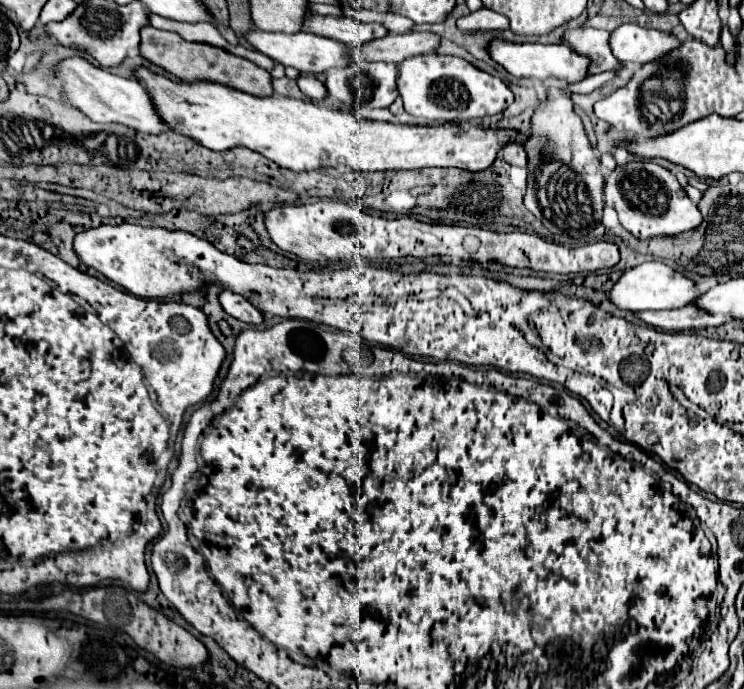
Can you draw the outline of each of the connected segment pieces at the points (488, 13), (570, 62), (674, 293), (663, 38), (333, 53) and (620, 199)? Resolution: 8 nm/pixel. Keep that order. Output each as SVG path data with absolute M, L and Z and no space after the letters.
M479 9L475 13L469 13L467 17L457 19L457 27L461 31L477 31L477 29L509 29L509 19L501 13L495 13L491 9Z
M493 39L487 45L487 51L493 61L505 67L513 77L535 77L539 81L547 79L563 79L569 83L577 83L587 77L589 59L583 55L575 55L567 45L541 45L541 43L511 43L503 39Z
M651 261L651 263L643 263L643 265L637 265L637 267L625 271L623 277L613 285L609 295L617 307L631 309L631 311L681 309L685 305L695 303L695 299L699 297L699 291L695 287L697 287L697 283L693 279L689 279L683 271L677 271L667 263Z
M623 23L611 33L609 47L621 63L643 65L651 59L659 59L659 55L667 51L673 51L679 47L679 41L671 33L645 29L635 23Z
M251 29L245 33L245 39L263 55L271 57L273 61L285 65L285 67L295 67L297 71L301 73L323 73L327 71L329 67L335 67L335 65L347 65L349 59L347 59L347 45L341 45L337 41L331 41L327 37L321 37L321 35L311 35L311 33L305 33L305 31L299 31L299 33L293 33L293 35L287 35L287 33L265 33L265 31L259 31L259 29Z
M645 159L617 165L605 179L603 195L605 205L611 205L617 211L621 225L639 239L683 233L695 229L703 221L697 205L687 197L675 175Z

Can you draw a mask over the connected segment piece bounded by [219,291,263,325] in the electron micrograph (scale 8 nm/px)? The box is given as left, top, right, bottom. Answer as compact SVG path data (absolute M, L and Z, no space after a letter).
M221 291L219 293L221 307L235 319L245 321L249 325L259 325L263 321L263 315L259 309L255 309L245 297L233 293L233 291Z

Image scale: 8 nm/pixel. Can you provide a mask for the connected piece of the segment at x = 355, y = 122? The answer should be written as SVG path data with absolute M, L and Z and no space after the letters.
M145 67L133 69L133 79L145 85L151 103L159 115L159 119L175 133L193 139L195 143L211 149L211 151L227 151L231 147L247 147L251 151L261 153L269 161L277 163L279 167L287 167L291 171L311 171L319 167L331 167L337 163L347 163L355 171L389 171L389 169L423 169L423 167L459 167L467 171L483 171L491 167L495 161L499 147L503 143L515 141L515 131L503 129L483 129L471 127L463 131L459 125L439 125L439 127L409 127L409 125L391 125L379 121L367 121L353 113L329 109L323 105L315 105L303 99L291 97L257 97L245 91L237 91L233 87L225 87L215 81L171 81L163 75L155 75Z

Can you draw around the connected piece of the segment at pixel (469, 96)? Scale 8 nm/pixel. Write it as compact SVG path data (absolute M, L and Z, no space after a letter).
M413 55L399 65L399 93L405 111L425 121L461 121L471 117L487 117L503 113L513 103L511 89L461 57L451 55Z

